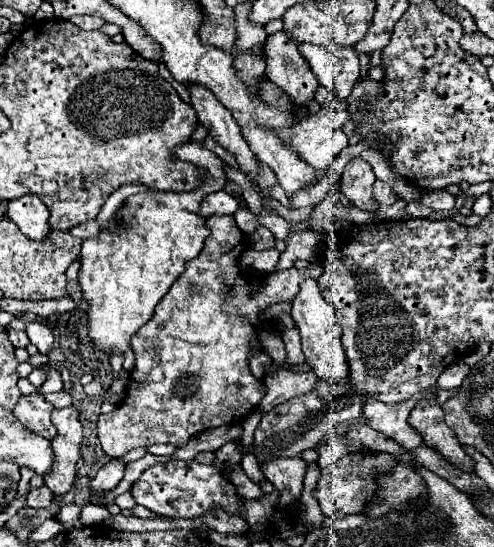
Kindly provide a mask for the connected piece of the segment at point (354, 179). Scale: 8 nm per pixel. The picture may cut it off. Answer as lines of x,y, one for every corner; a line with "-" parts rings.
355,156
347,162
343,176
341,176
341,192
359,208
359,210
377,210
377,204
373,202
371,186
375,182
375,174
361,156

